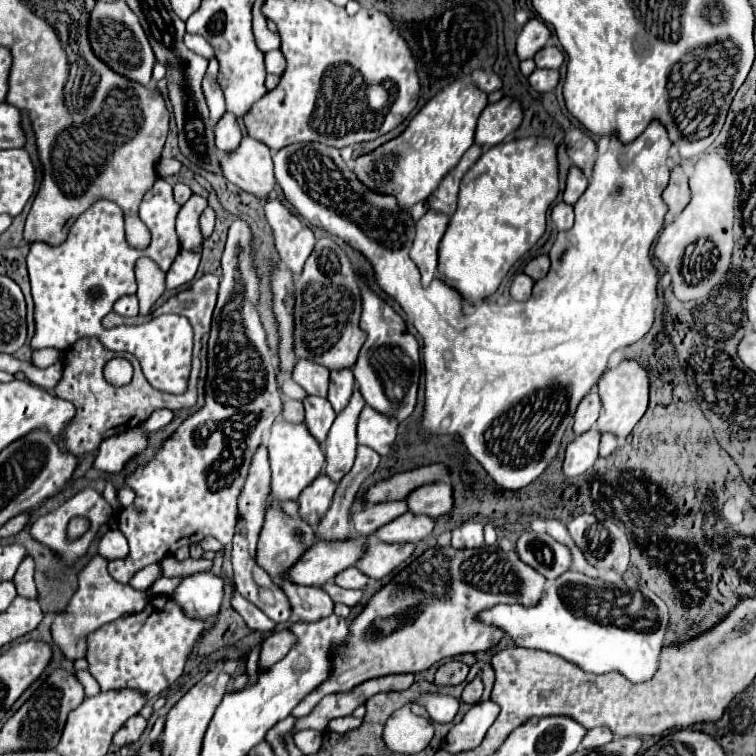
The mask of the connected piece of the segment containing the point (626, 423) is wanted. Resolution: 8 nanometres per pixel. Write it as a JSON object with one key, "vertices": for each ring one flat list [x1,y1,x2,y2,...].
{"vertices":[[626,359,618,367,602,375,602,379,598,381,598,389,602,399,602,413,596,421,596,429,600,433,612,433,618,439,626,439,648,407,648,373,636,361]]}

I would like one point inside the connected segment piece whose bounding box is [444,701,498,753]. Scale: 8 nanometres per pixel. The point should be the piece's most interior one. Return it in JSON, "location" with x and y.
{"location":[469,733]}

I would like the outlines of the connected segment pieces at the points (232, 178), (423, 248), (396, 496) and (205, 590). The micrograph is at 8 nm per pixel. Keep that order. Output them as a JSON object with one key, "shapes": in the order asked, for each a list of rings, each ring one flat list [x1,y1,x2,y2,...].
{"shapes":[[[244,135,234,153,220,153,222,175,240,189,266,199,274,191,274,165,270,149]],[[428,211,416,223,416,239,410,249,410,259,418,265,422,285,428,285,436,277,438,265,438,243,448,227,448,217,444,213]],[[428,465,428,467,418,467,406,473,398,473,386,481,376,483,374,487,368,489,366,501,368,503,384,503,384,501,400,501,410,495,410,491,426,485,426,483,436,483,442,477,448,477,450,469,446,465]],[[194,573,184,577,182,583,174,589,172,599,182,607,188,617,208,623,208,619,218,615,222,603,224,581,214,573]]]}

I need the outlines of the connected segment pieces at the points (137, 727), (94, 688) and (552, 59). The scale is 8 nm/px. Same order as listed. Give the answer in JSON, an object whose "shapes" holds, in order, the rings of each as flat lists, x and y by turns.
{"shapes":[[[134,715,134,717,130,717,124,725,122,725,122,729,114,735,114,745,116,747,124,747,124,745,132,745,132,743,136,743,138,739,140,739,140,735,144,733,144,729,146,729,146,719,142,717,142,715]],[[76,671,76,677,80,679,80,683,84,685,84,691,86,691,86,697,92,697,94,693,100,691,100,685,98,681,88,673,88,671]],[[544,47,534,55,534,61,540,69,560,69,560,65,564,63,564,55,556,47]]]}

